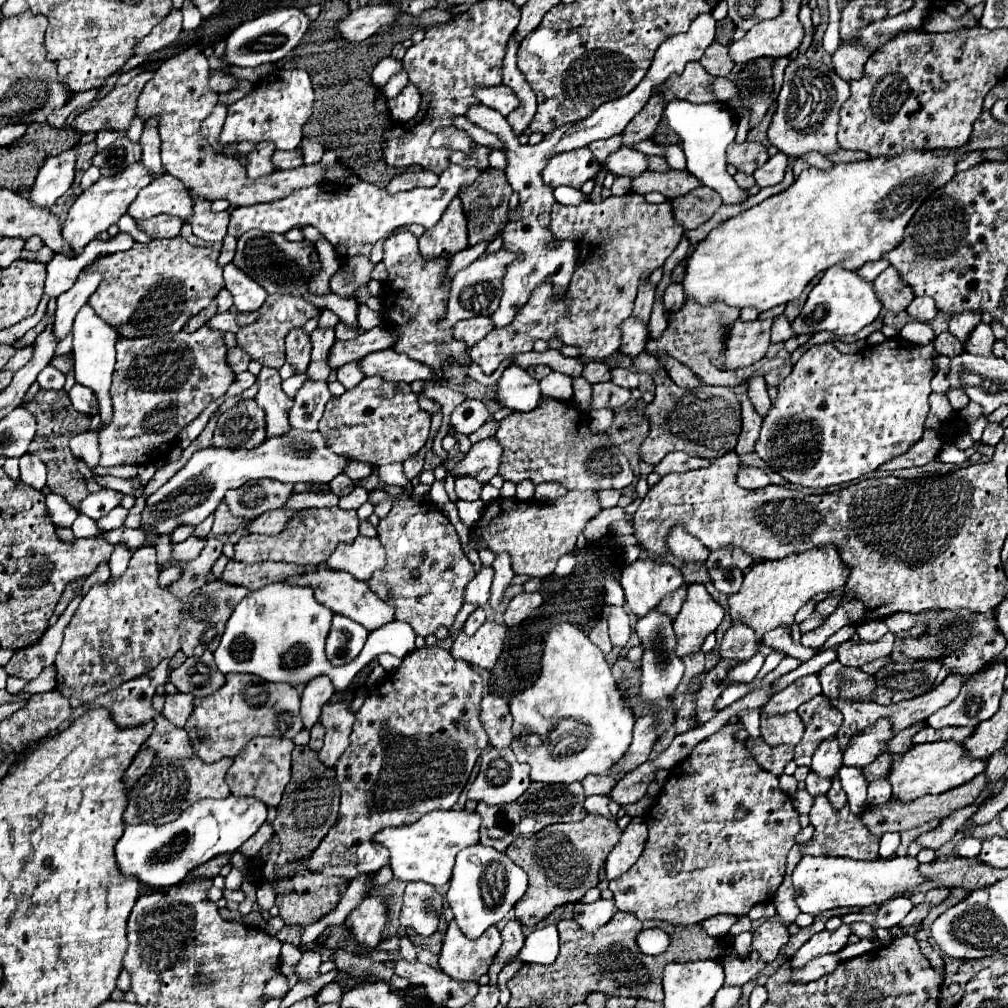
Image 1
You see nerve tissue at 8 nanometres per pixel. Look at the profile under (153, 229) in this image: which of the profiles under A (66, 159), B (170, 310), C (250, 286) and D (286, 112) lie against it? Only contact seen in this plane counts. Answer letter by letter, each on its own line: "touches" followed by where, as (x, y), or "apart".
A: apart
B: touches (166, 237)
C: apart
D: apart

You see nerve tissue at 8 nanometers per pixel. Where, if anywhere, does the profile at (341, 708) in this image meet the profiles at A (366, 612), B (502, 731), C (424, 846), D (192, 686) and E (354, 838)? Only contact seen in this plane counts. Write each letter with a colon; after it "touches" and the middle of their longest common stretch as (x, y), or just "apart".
A: apart
B: apart
C: apart
D: apart
E: touches (349, 740)

